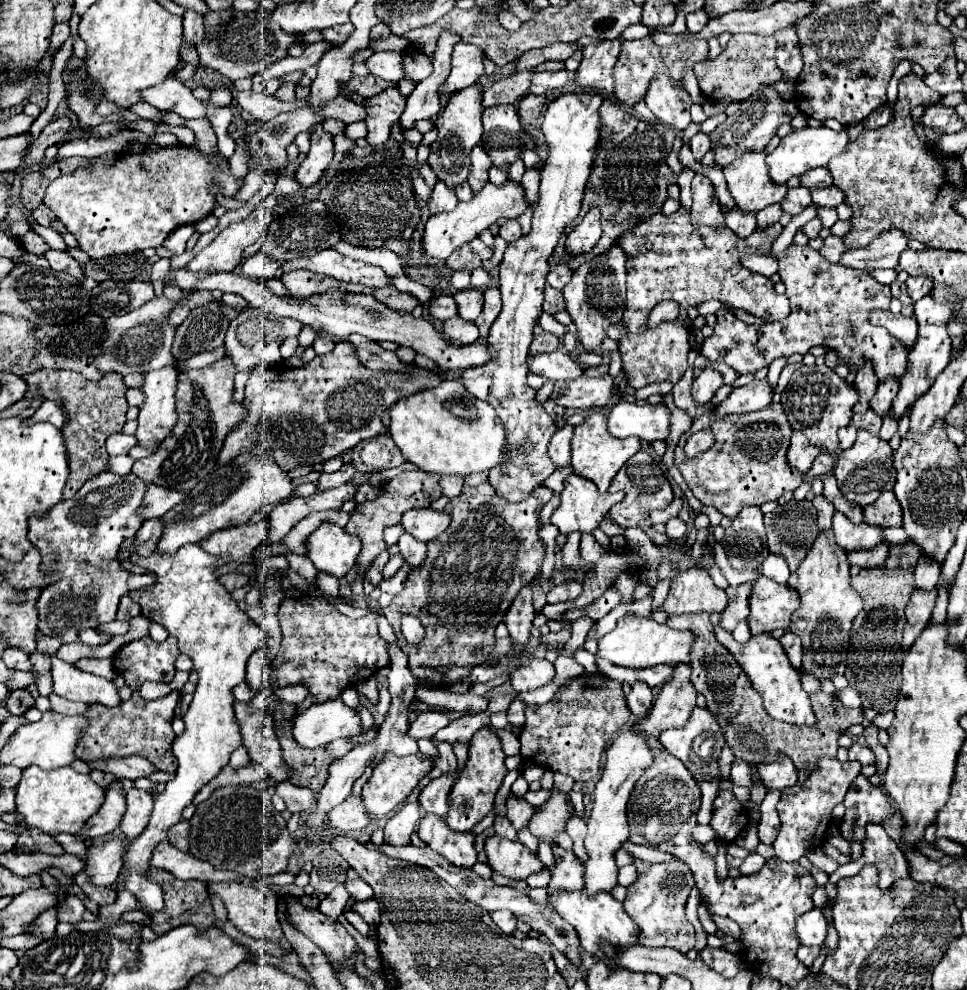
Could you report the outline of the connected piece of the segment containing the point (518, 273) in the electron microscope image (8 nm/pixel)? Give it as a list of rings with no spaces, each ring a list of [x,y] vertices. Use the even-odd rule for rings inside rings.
[[[564,94],[552,100],[544,112],[542,132],[548,142],[548,160],[542,168],[540,200],[534,206],[532,232],[512,244],[504,252],[500,264],[500,292],[504,308],[490,328],[488,344],[492,348],[492,360],[482,366],[474,366],[462,372],[462,382],[470,394],[488,402],[506,432],[506,454],[508,464],[494,468],[488,474],[488,482],[496,494],[508,502],[522,502],[530,492],[544,484],[544,480],[556,470],[546,454],[548,442],[556,432],[554,420],[542,406],[536,406],[536,392],[526,384],[526,356],[528,346],[534,338],[532,330],[538,324],[542,312],[542,290],[548,274],[548,258],[552,256],[558,238],[580,212],[584,188],[590,176],[594,150],[598,146],[600,118],[598,108],[602,104],[600,94]]]

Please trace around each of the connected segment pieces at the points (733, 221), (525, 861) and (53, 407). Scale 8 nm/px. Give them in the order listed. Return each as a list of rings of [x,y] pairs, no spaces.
[[[738,208],[730,210],[726,214],[726,226],[740,238],[748,238],[750,232],[756,230],[756,214],[748,214],[744,216],[742,212],[738,212]]]
[[[492,836],[486,840],[484,850],[488,856],[488,866],[510,880],[526,880],[530,874],[538,874],[542,870],[540,858],[520,842]]]
[[[42,402],[42,406],[34,412],[32,418],[28,418],[28,424],[34,424],[34,422],[50,422],[54,424],[56,428],[62,428],[64,426],[64,412],[60,408],[60,404],[56,402]]]

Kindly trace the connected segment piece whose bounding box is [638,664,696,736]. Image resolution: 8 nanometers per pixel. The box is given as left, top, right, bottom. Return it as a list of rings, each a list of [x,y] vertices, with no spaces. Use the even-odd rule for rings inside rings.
[[[676,664],[674,674],[662,684],[652,712],[638,724],[644,734],[660,736],[668,728],[682,728],[696,708],[696,688],[690,682],[690,666]]]

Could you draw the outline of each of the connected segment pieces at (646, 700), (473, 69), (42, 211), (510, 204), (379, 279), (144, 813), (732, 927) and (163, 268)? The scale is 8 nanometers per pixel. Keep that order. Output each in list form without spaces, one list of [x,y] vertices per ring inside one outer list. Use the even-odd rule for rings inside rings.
[[[638,682],[632,686],[632,692],[628,694],[628,708],[632,710],[632,714],[636,717],[631,729],[635,730],[637,721],[644,718],[650,711],[652,706],[652,688]]]
[[[458,42],[452,52],[452,72],[444,84],[442,92],[464,90],[484,74],[484,50],[474,44]]]
[[[40,204],[40,206],[36,208],[36,212],[32,212],[32,218],[34,218],[38,224],[56,230],[58,234],[64,234],[64,232],[66,232],[66,230],[64,230],[64,224],[60,224],[60,220],[56,220],[54,212],[52,212],[46,204]]]
[[[508,180],[502,186],[494,186],[492,182],[488,182],[480,192],[474,194],[474,198],[470,202],[458,202],[458,206],[452,212],[444,212],[444,214],[436,214],[436,216],[428,218],[428,222],[424,226],[424,234],[422,234],[422,250],[430,258],[446,260],[456,248],[470,242],[472,238],[476,238],[484,228],[494,224],[498,218],[516,218],[516,216],[524,214],[528,206],[530,204],[528,204],[528,200],[524,196],[524,188],[520,184]]]
[[[332,248],[322,250],[322,252],[318,252],[310,258],[304,256],[304,258],[284,262],[282,272],[290,272],[290,270],[314,270],[318,274],[336,278],[340,282],[364,284],[364,286],[370,286],[370,288],[382,288],[382,286],[392,284],[390,276],[382,268],[346,258]]]
[[[130,788],[126,794],[126,814],[122,816],[120,830],[128,840],[134,840],[144,832],[148,816],[152,814],[152,796],[146,790]]]
[[[714,916],[712,920],[714,920],[714,924],[718,926],[718,930],[720,930],[722,934],[728,934],[728,936],[740,938],[740,928],[738,928],[732,920],[728,920],[728,918],[720,918],[720,916]]]
[[[161,258],[152,265],[151,281],[154,286],[155,296],[160,297],[163,295],[165,287],[165,277],[170,269],[170,259]]]

